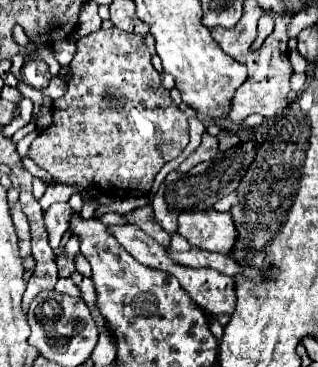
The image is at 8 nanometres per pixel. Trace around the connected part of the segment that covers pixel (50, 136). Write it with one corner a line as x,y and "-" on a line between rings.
113,27
110,28
110,30
98,30
98,32
90,34
90,36
80,38
80,40
76,42
76,46
78,46
78,50
76,50
76,54
74,54
74,60
70,62
70,72
72,72
72,76
70,76
70,80
68,80
68,84
66,84
68,90
66,90
66,94
64,94
62,98
58,98
58,100
52,102
52,118
54,118
54,120
52,120
52,124
50,124
46,130
42,130
40,136
32,142
28,156
30,156
42,170
46,170
58,184
76,184
76,186
80,186
80,188
90,186
90,184
96,184
96,188
100,188
102,192
110,192
110,194
112,194
112,192
120,192
120,194
124,194
124,196
144,196
144,194
150,192
152,182
154,182
156,174
160,172
160,168
162,168
166,162
170,162
170,160
174,160
176,156
180,156
182,150
186,148
186,144
188,144
188,122
186,122
186,116
184,116
184,112
172,102
170,92
164,90
164,86
162,86
162,82
160,82
160,74
158,74
158,72
154,70
154,66
152,66
152,55
148,52
148,46
146,46
146,42
144,42
144,36
136,36
136,34
132,34
132,32
124,32
124,30

